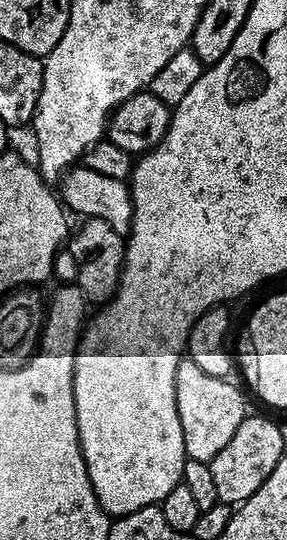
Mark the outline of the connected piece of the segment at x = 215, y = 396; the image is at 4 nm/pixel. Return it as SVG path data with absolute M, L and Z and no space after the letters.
M187 358L181 359L176 371L174 390L178 418L182 422L182 438L187 459L209 461L234 438L234 430L243 422L246 415L244 396L232 385L228 378L214 378L214 374L206 374L206 370L194 366Z

